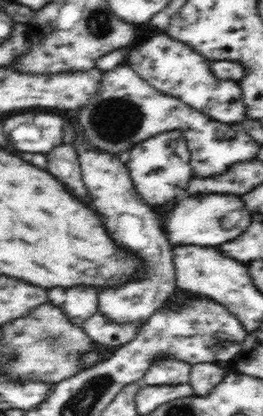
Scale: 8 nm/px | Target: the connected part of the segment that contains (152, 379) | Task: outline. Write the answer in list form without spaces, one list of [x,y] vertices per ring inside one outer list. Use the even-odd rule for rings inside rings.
[[[162,356],[162,358],[156,358],[152,362],[152,366],[144,374],[141,383],[150,386],[178,386],[178,384],[186,384],[190,380],[190,368],[192,368],[192,365],[187,362],[182,362],[169,356]]]

